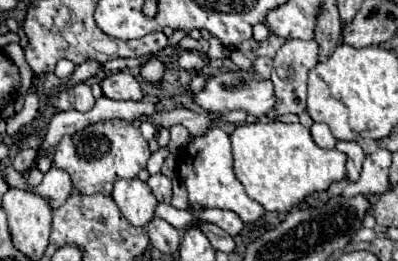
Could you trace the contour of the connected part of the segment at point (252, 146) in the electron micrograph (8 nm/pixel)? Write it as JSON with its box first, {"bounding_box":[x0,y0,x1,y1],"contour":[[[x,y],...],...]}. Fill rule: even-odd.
{"bounding_box":[233,122,345,212],"contour":[[[287,122],[241,124],[233,130],[233,172],[249,198],[259,202],[265,212],[289,212],[311,192],[327,190],[331,182],[345,178],[345,154],[321,150],[307,128]]]}

